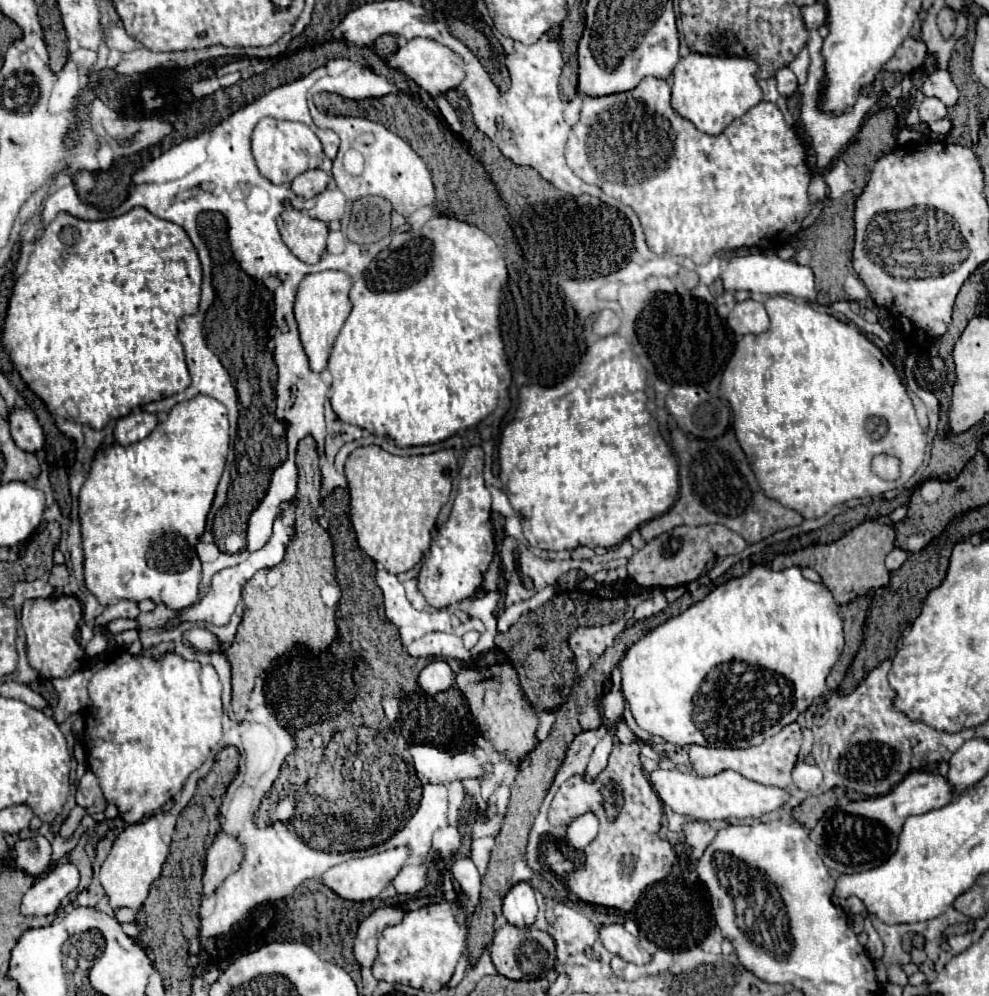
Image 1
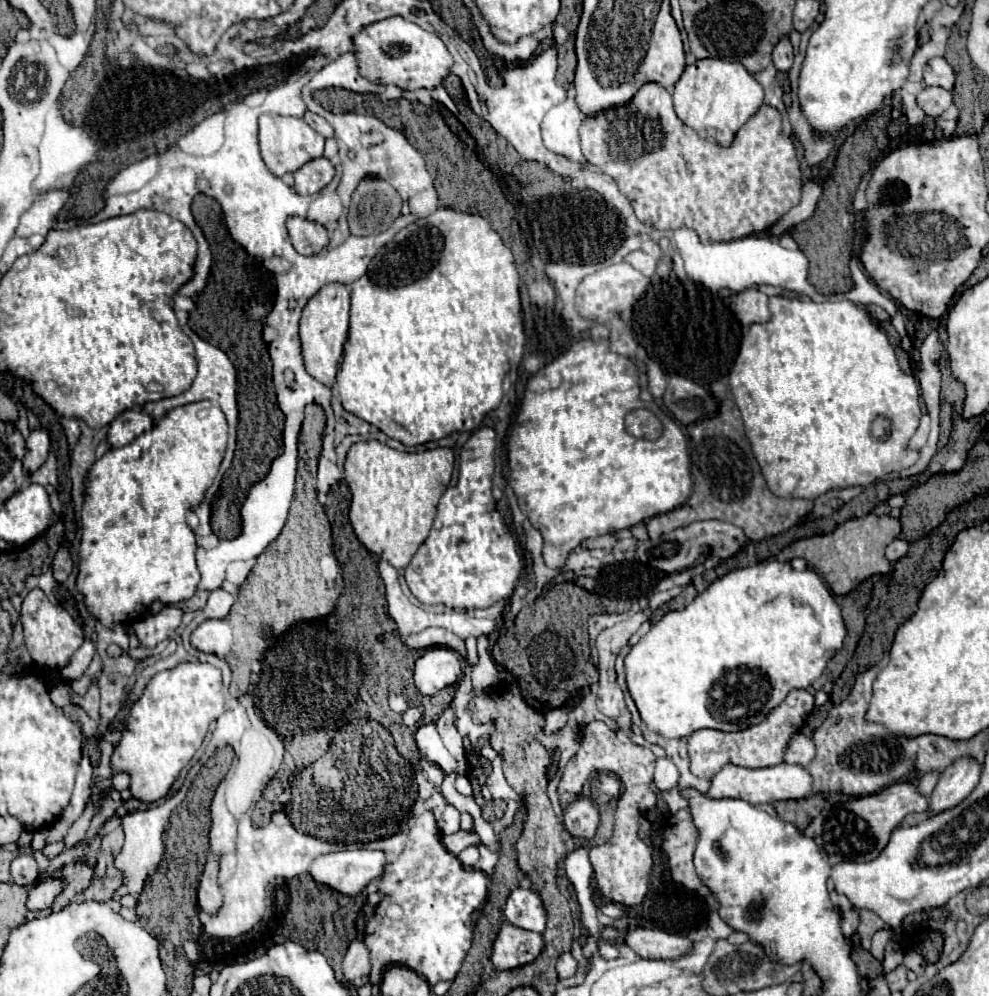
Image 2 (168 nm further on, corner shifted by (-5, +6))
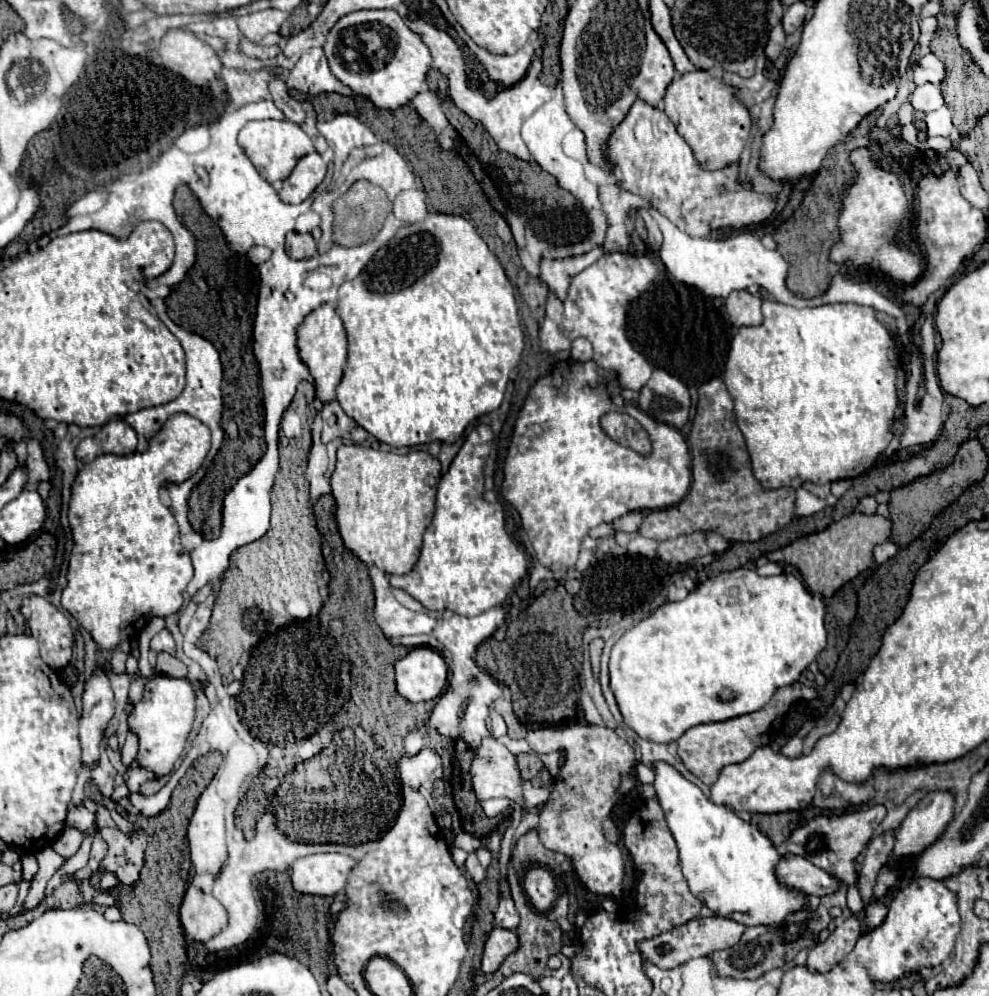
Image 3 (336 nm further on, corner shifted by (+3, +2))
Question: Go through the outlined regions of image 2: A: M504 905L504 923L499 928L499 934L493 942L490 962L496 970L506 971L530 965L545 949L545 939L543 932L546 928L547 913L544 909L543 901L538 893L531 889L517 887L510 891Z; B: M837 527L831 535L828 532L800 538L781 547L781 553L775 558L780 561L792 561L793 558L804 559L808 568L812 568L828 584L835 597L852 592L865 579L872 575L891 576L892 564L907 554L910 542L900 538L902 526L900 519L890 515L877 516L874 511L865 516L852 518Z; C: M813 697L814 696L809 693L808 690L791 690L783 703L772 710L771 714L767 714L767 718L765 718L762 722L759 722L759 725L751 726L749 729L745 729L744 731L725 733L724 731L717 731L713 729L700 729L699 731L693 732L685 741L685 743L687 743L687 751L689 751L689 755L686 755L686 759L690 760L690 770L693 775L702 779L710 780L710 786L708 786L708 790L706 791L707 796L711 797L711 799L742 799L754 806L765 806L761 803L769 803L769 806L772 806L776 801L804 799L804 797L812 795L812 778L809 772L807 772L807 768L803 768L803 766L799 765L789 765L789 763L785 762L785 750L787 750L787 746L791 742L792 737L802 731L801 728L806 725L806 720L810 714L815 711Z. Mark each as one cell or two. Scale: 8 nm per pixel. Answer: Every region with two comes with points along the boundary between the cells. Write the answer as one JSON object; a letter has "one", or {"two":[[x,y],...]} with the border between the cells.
{"A":{"two":[[505,921],[521,928],[542,933]]},"B":{"two":[[898,538],[895,538],[884,551],[886,558],[891,564]]},"C":{"two":[[784,762],[762,768],[749,768],[728,763],[709,779]]}}

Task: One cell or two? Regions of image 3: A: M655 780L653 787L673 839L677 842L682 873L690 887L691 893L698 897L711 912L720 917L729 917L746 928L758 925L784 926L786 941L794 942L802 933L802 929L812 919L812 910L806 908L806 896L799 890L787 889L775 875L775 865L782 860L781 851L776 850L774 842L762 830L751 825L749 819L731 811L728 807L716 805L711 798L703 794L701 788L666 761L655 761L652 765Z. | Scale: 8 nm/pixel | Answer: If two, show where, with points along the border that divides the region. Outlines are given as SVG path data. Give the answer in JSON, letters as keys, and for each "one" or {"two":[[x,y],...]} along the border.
{"A":"one"}

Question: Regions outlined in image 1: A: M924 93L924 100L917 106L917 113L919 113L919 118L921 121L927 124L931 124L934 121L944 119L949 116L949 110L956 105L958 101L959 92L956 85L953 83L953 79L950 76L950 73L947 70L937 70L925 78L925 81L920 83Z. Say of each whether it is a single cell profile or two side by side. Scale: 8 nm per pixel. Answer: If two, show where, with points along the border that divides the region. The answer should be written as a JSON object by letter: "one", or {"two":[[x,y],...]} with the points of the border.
{"A":{"two":[[925,97],[935,96],[948,110]]}}

